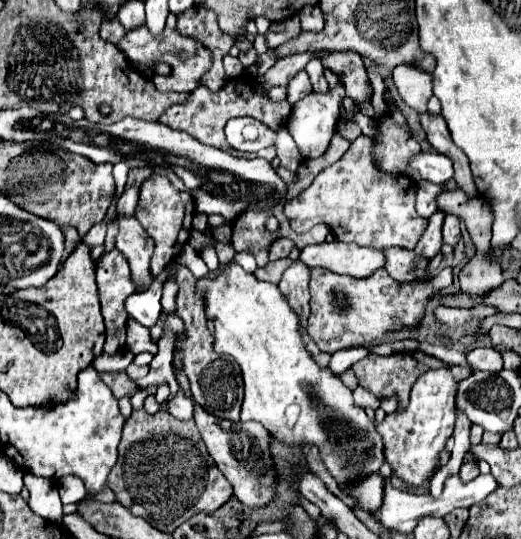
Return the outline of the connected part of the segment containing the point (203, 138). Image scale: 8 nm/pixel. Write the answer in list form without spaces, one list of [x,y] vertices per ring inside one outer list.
[[[240,74],[238,78],[232,78],[228,80],[220,90],[212,92],[208,90],[206,86],[198,86],[196,90],[192,90],[188,94],[188,98],[184,102],[178,102],[178,104],[172,104],[160,118],[158,122],[174,128],[174,130],[182,130],[182,132],[188,132],[190,136],[194,136],[196,140],[200,140],[202,144],[208,144],[208,146],[214,146],[214,148],[220,148],[220,150],[226,150],[226,152],[232,152],[234,156],[238,158],[258,158],[258,156],[264,156],[268,162],[272,162],[276,156],[272,154],[272,148],[270,150],[262,150],[262,152],[254,152],[254,154],[242,154],[242,152],[236,152],[232,150],[228,144],[226,144],[226,138],[224,138],[224,126],[230,118],[238,118],[238,116],[250,116],[250,118],[256,118],[268,126],[284,126],[288,116],[290,116],[290,104],[286,100],[282,102],[274,102],[268,98],[268,94],[264,92],[258,92],[256,90],[256,78],[250,76],[250,74]]]

